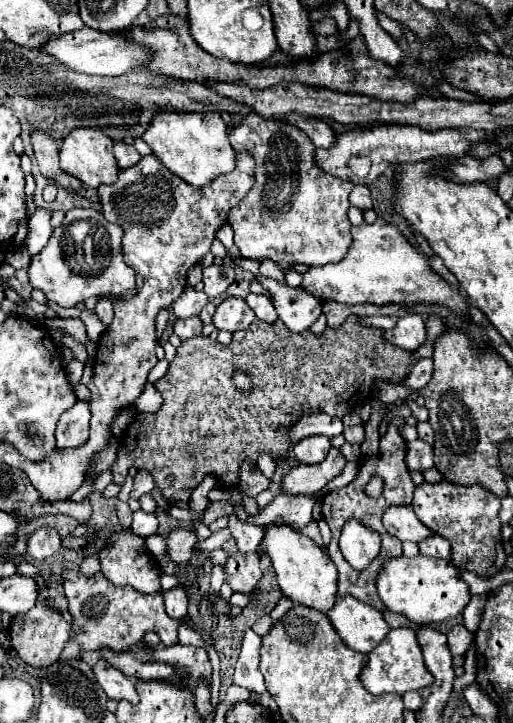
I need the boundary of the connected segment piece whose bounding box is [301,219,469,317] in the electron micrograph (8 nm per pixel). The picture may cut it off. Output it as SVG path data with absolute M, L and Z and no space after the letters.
M377 219L373 225L363 223L353 227L353 243L349 253L339 263L327 263L321 267L311 267L303 275L301 287L321 301L337 301L345 305L373 303L387 305L399 303L411 307L417 303L445 305L461 317L469 317L469 301L459 291L453 289L439 273L429 265L429 261L405 239L405 235L391 223Z

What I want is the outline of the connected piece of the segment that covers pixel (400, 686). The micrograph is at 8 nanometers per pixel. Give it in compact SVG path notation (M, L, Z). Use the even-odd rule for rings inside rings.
M409 627L391 629L389 635L385 637L385 641L381 641L381 645L377 645L369 653L369 663L361 671L361 681L369 689L369 693L373 693L373 695L383 695L383 693L403 695L407 691L423 689L427 685L431 685L433 677L425 667L425 661L423 661L415 631L409 629Z

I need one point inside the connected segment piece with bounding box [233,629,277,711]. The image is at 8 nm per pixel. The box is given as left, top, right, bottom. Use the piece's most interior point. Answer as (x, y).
(247, 674)

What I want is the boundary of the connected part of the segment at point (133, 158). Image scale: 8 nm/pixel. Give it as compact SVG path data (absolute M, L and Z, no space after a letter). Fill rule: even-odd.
M115 143L115 157L121 169L129 169L131 165L137 165L141 161L139 151L133 145L125 145L125 143Z

